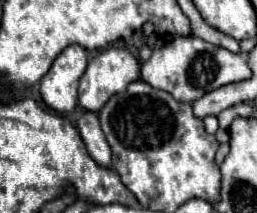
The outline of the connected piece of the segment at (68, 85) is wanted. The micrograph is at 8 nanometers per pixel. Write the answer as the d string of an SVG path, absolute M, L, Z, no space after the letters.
M79 44L67 46L40 80L43 102L55 112L71 112L77 106L77 86L85 68L85 48L81 48Z

